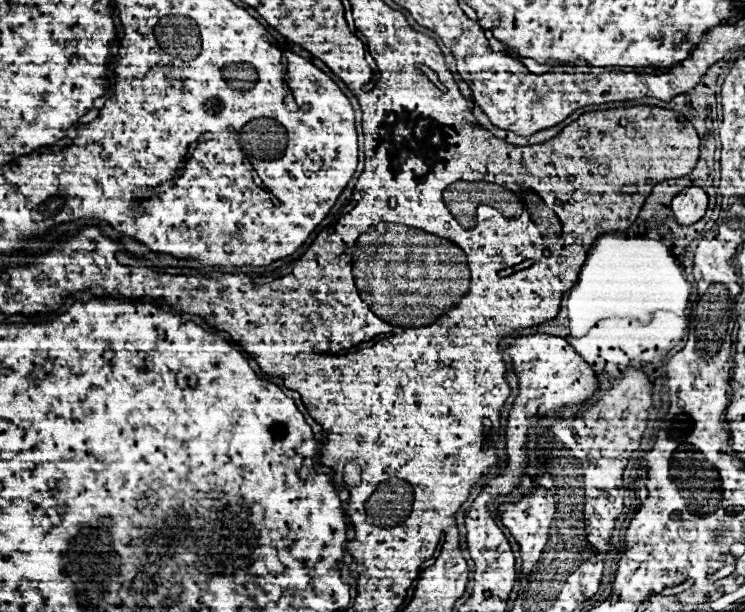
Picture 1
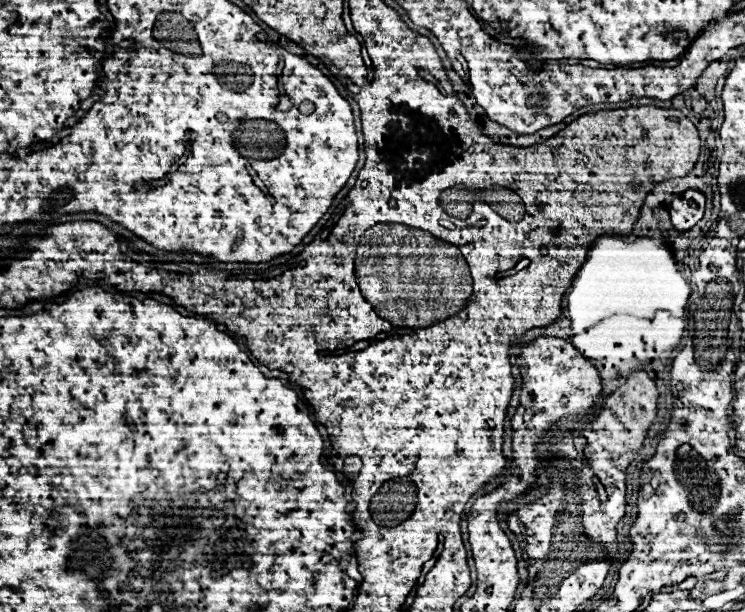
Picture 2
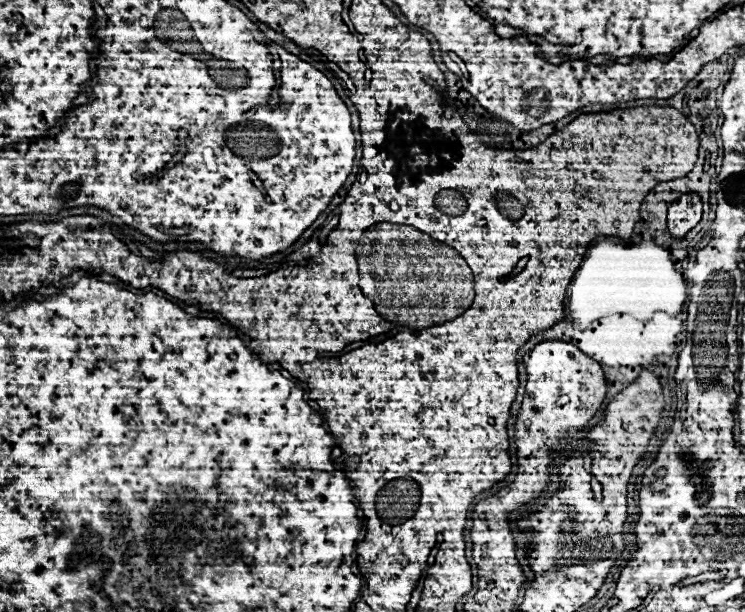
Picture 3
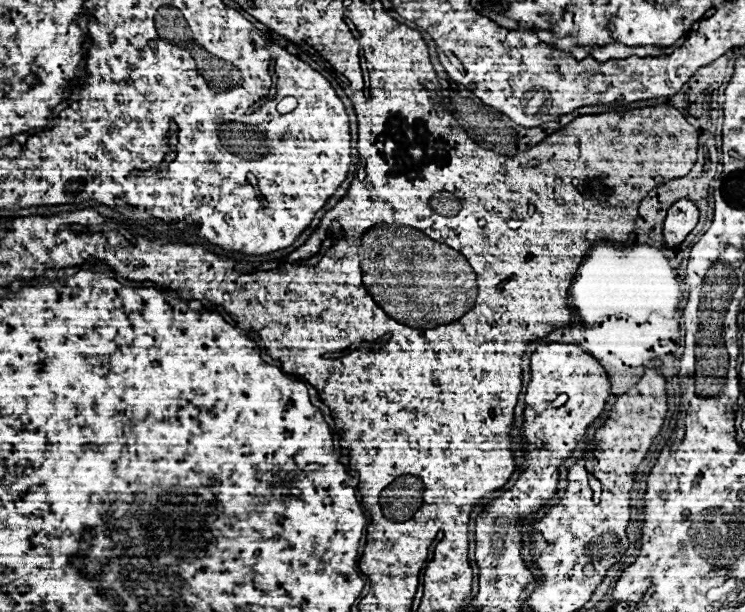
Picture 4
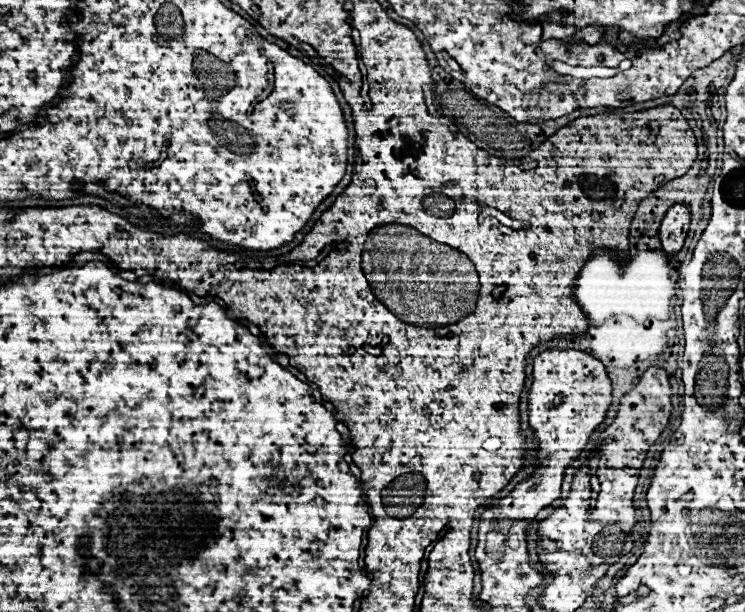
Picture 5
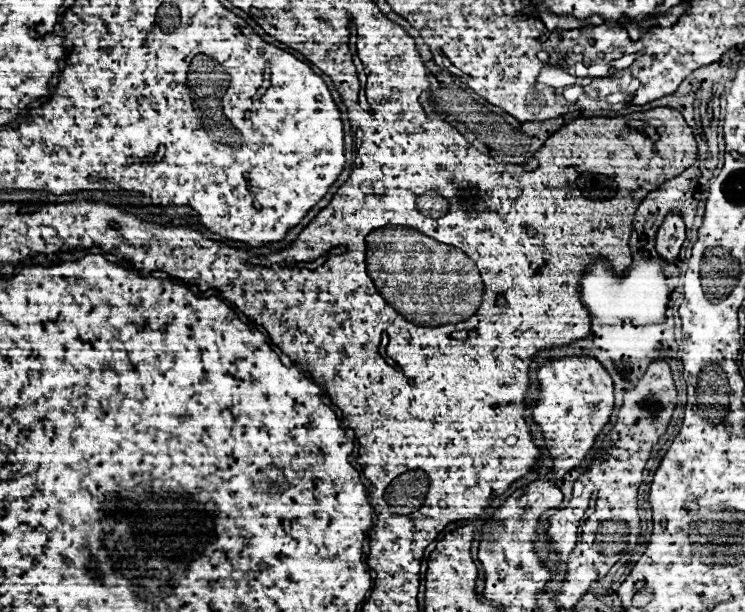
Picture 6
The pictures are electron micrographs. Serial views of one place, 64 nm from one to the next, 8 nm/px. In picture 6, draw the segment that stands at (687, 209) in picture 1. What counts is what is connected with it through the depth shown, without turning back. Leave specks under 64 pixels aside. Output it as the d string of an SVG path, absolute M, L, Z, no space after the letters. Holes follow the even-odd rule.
M670 214L656 234L656 252L658 256L672 264L678 258L682 242L686 238L686 226L678 214Z

